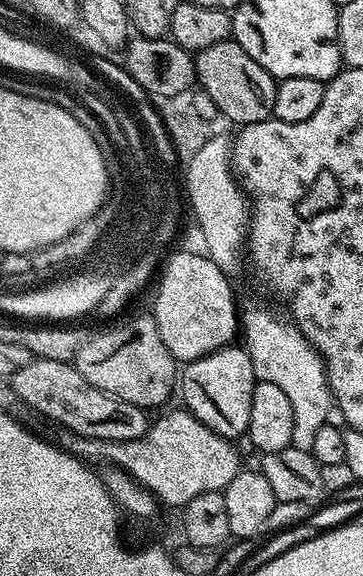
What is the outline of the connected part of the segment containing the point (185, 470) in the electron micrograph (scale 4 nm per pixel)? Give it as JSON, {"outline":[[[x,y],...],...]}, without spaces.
{"outline":[[[168,411],[164,412],[166,415],[162,419],[154,418],[150,422],[143,437],[135,437],[131,441],[88,439],[61,429],[56,432],[55,443],[76,459],[90,464],[109,463],[105,465],[125,471],[139,486],[153,494],[158,504],[164,506],[166,503],[169,507],[181,509],[187,501],[191,501],[191,497],[199,497],[199,493],[224,492],[226,485],[243,467],[238,448],[230,440],[219,437],[219,433],[207,429],[207,425],[189,411]]]}

